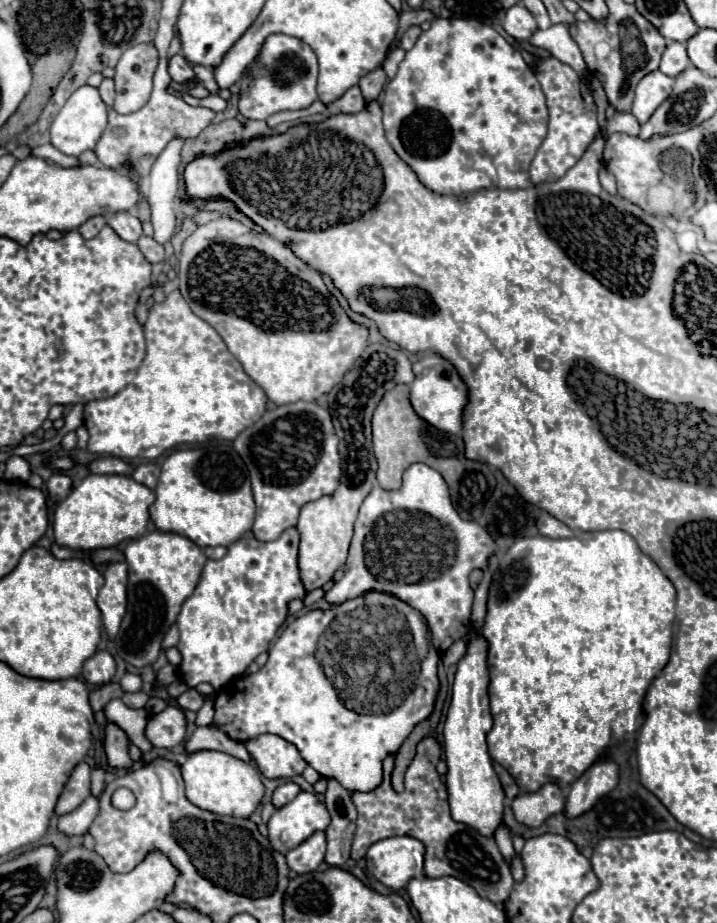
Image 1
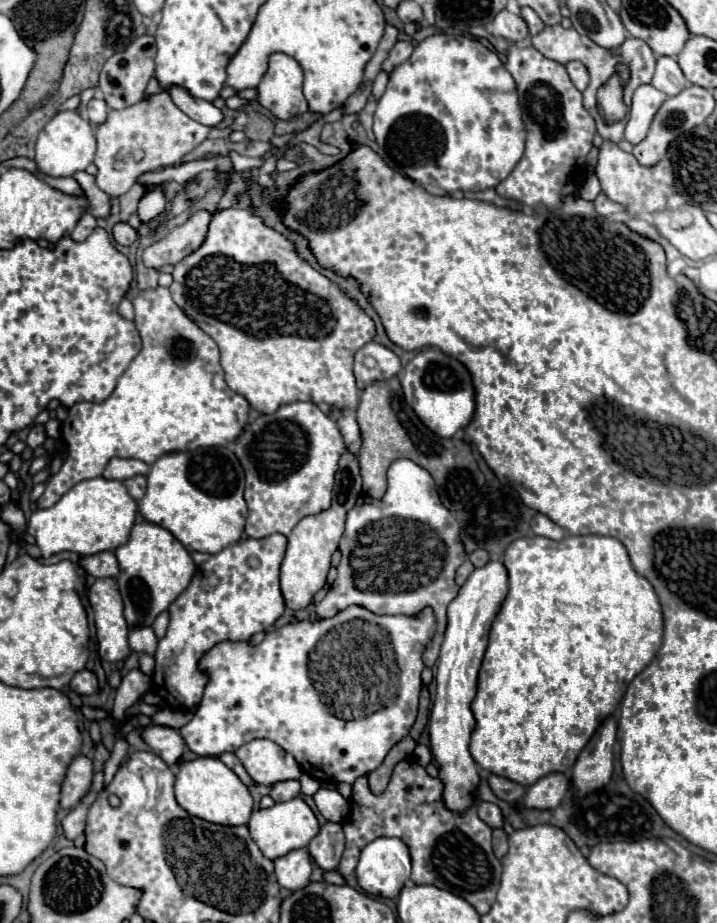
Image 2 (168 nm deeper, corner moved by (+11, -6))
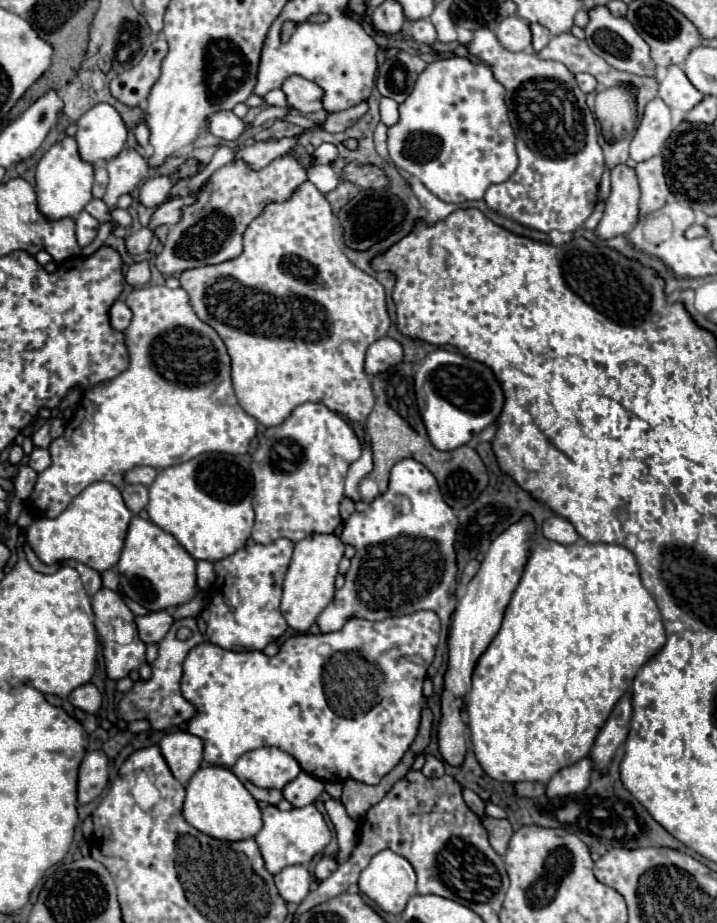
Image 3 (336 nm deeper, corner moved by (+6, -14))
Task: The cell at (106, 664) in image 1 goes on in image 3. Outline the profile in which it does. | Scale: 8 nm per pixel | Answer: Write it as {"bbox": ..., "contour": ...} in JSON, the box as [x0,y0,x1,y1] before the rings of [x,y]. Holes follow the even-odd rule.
{"bbox":[68,683,102,713],"contour":[[[86,683],[86,685],[78,687],[78,689],[74,689],[74,691],[70,693],[68,701],[70,701],[74,707],[86,711],[86,713],[96,713],[96,711],[100,709],[102,695],[100,695],[100,691],[96,689],[96,685]]]}

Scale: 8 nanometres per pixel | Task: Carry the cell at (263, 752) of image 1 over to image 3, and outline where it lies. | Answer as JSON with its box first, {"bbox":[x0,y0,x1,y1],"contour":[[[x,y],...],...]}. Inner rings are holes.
{"bbox":[232,747,300,789],"contour":[[[260,747],[248,751],[232,767],[232,773],[240,781],[250,781],[262,789],[282,789],[300,771],[298,761],[278,747]]]}

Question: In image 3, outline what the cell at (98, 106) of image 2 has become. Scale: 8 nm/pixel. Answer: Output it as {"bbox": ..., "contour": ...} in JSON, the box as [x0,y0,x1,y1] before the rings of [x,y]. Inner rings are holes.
{"bbox":[76,103,128,163],"contour":[[[96,103],[76,121],[76,145],[86,163],[114,159],[126,143],[128,129],[120,113],[108,103]]]}

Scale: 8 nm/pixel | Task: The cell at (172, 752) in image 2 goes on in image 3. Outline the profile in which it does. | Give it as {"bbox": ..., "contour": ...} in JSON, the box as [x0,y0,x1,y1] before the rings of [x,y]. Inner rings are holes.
{"bbox":[160,731,204,785],"contour":[[[186,731],[168,733],[160,741],[160,749],[172,775],[182,785],[186,785],[190,777],[200,769],[204,747],[202,747],[202,739],[198,739],[196,735],[190,735]]]}

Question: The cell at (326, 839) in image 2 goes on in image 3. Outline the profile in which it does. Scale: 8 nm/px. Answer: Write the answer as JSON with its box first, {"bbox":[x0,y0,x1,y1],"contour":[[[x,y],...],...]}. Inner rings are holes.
{"bbox":[314,857,338,881],"contour":[[[324,857],[324,859],[316,865],[316,869],[314,869],[314,877],[320,879],[320,881],[324,881],[324,879],[328,879],[328,877],[332,875],[332,871],[334,871],[336,867],[338,867],[338,863],[336,863],[334,857]]]}

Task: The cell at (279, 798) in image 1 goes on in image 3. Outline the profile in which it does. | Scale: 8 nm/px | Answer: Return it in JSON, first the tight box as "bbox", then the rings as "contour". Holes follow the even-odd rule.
{"bbox":[282,771,324,807],"contour":[[[302,771],[294,781],[290,781],[282,789],[284,799],[288,799],[294,807],[304,807],[314,803],[322,791],[324,791],[324,783],[306,771]]]}

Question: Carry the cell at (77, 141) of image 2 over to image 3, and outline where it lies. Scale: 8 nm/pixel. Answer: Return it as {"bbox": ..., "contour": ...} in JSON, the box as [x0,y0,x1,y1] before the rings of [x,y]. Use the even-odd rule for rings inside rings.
{"bbox":[36,137,94,221],"contour":[[[64,137],[50,151],[46,151],[36,165],[38,211],[48,221],[58,221],[66,217],[74,219],[92,199],[92,183],[94,183],[94,167],[80,159],[74,137]]]}

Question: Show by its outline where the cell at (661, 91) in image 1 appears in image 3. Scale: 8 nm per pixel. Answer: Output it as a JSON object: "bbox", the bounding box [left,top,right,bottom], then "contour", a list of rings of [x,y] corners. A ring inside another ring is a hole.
{"bbox":[630,97,670,163],"contour":[[[656,97],[646,105],[642,121],[630,143],[630,157],[640,163],[660,155],[664,141],[670,137],[670,131],[670,109],[662,99]]]}

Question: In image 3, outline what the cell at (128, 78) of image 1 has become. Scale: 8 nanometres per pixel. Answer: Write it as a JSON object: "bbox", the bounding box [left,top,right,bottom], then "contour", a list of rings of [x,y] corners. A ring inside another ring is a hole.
{"bbox":[110,39,168,107],"contour":[[[164,39],[154,41],[136,67],[120,73],[110,83],[112,95],[126,105],[132,105],[132,107],[142,105],[146,101],[152,85],[160,77],[160,63],[166,57],[166,53],[168,53],[168,43]]]}

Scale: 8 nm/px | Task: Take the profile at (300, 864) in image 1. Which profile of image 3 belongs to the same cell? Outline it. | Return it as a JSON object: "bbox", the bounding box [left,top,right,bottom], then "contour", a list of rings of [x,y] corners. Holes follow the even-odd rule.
{"bbox":[274,865,310,903],"contour":[[[292,865],[274,875],[276,889],[286,903],[300,903],[310,891],[310,873],[304,865]]]}

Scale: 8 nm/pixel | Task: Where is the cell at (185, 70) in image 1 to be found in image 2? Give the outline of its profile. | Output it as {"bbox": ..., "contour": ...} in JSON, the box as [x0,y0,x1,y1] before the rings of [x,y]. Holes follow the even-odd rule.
{"bbox":[169,87,223,127],"contour":[[[169,87],[169,97],[185,115],[207,127],[217,127],[223,119],[221,109],[213,107],[205,99],[193,99],[193,95],[189,95],[189,91],[181,91],[181,87]]]}

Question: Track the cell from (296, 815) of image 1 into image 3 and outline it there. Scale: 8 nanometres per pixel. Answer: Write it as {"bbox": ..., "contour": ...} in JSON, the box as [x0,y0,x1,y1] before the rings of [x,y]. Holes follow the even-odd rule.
{"bbox":[254,805,332,875],"contour":[[[266,805],[262,809],[262,819],[264,819],[264,827],[254,839],[264,857],[264,865],[272,875],[280,873],[284,867],[290,865],[310,863],[310,859],[322,853],[332,839],[332,833],[316,805],[306,805],[302,809],[292,809],[292,811],[280,811],[274,805]]]}

